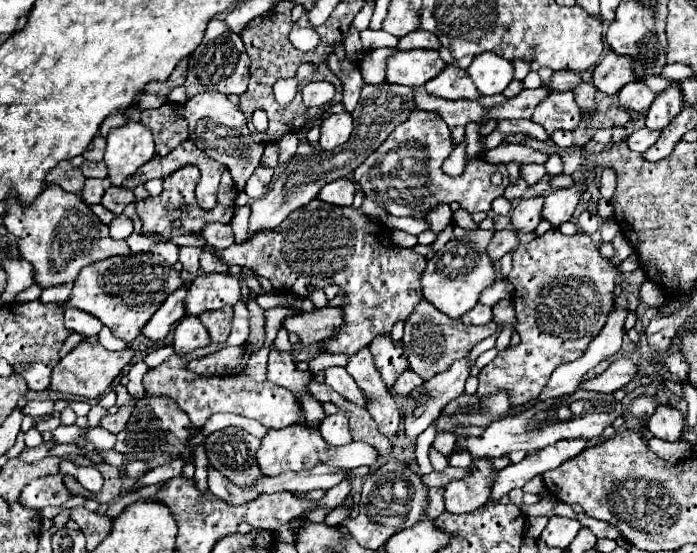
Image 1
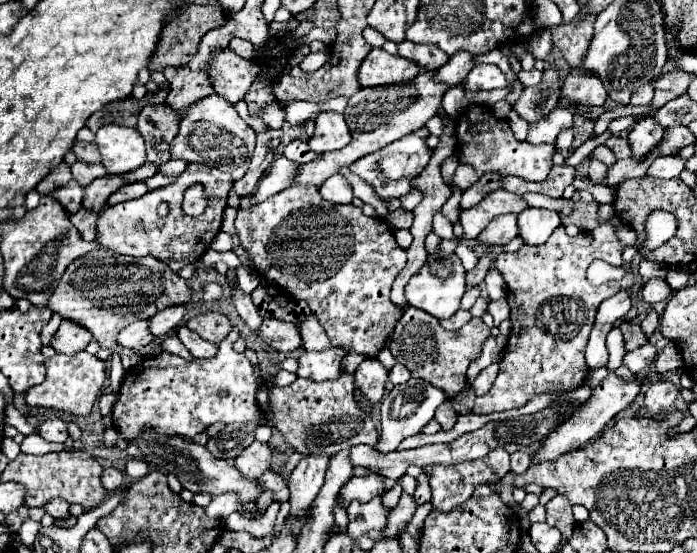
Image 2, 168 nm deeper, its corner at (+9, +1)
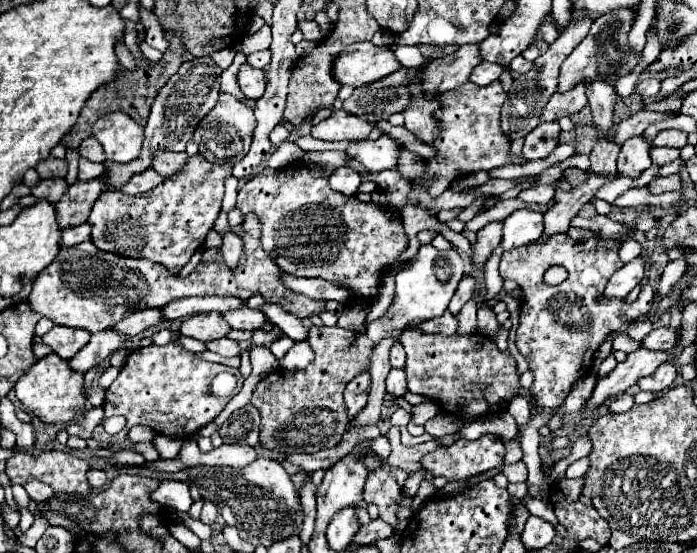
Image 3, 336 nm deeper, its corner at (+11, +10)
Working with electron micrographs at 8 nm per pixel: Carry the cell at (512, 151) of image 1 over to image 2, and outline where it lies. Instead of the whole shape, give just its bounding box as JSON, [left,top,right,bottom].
[452,164,478,190]

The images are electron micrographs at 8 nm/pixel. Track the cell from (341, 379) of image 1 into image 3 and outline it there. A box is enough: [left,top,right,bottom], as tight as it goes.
[278,341,314,371]

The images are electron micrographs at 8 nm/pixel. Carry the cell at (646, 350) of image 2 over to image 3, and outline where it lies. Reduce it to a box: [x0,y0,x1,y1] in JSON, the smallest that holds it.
[642,327,680,351]

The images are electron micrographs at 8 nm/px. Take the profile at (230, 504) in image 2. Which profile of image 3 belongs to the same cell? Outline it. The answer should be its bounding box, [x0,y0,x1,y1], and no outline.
[200,501,218,525]

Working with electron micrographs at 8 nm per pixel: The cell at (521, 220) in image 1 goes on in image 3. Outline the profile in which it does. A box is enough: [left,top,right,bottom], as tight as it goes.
[470,221,502,271]

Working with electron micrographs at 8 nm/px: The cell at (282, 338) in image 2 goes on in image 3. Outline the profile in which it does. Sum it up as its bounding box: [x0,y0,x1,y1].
[222,307,266,331]

